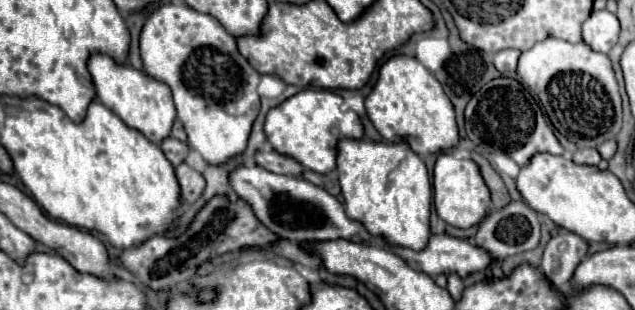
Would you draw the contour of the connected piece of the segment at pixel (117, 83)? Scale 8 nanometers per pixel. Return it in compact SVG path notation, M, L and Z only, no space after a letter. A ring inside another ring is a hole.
M93 53L87 61L87 69L93 77L97 99L107 109L111 109L127 127L143 133L153 143L159 143L169 135L175 121L175 105L171 99L171 89L163 81L153 79L127 63L117 63L113 57L103 53Z

